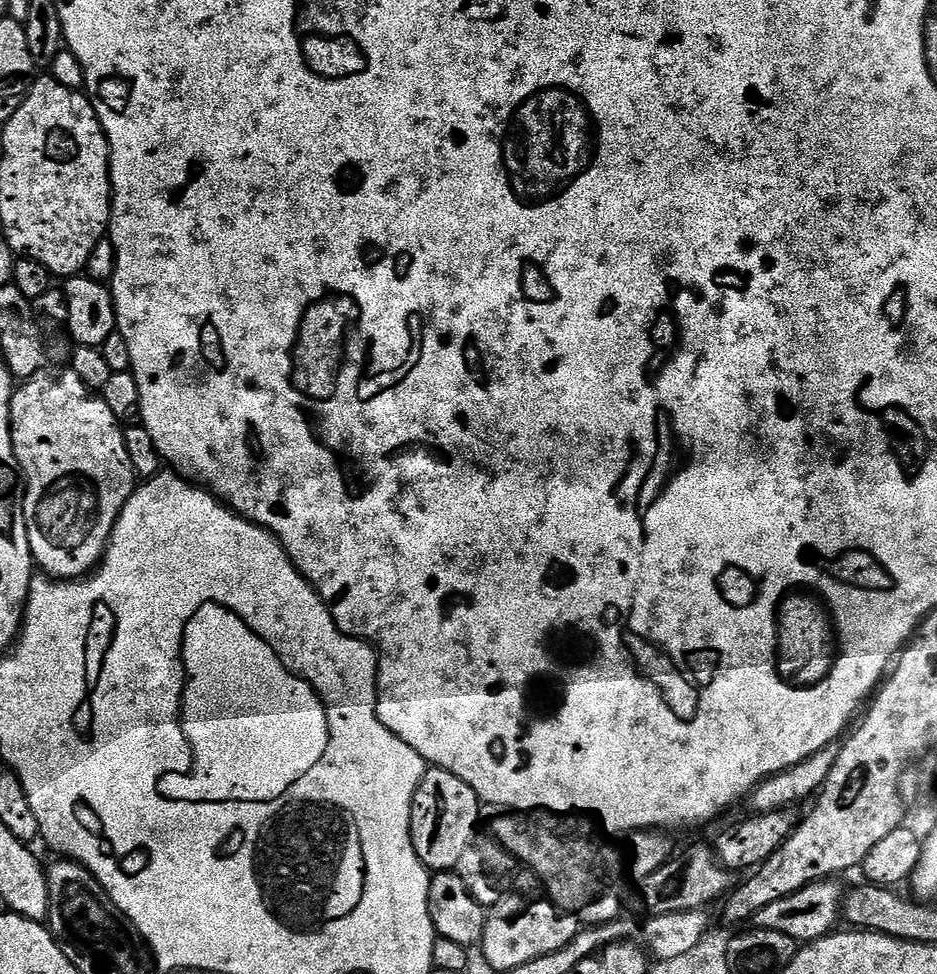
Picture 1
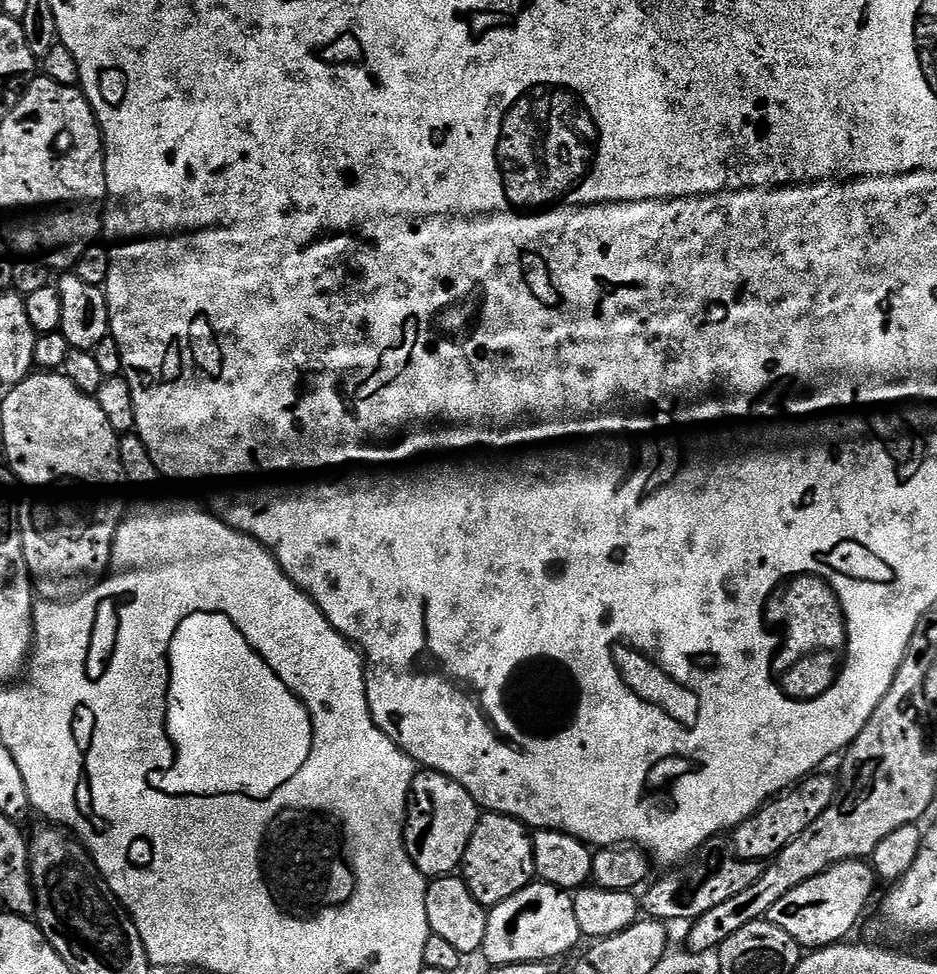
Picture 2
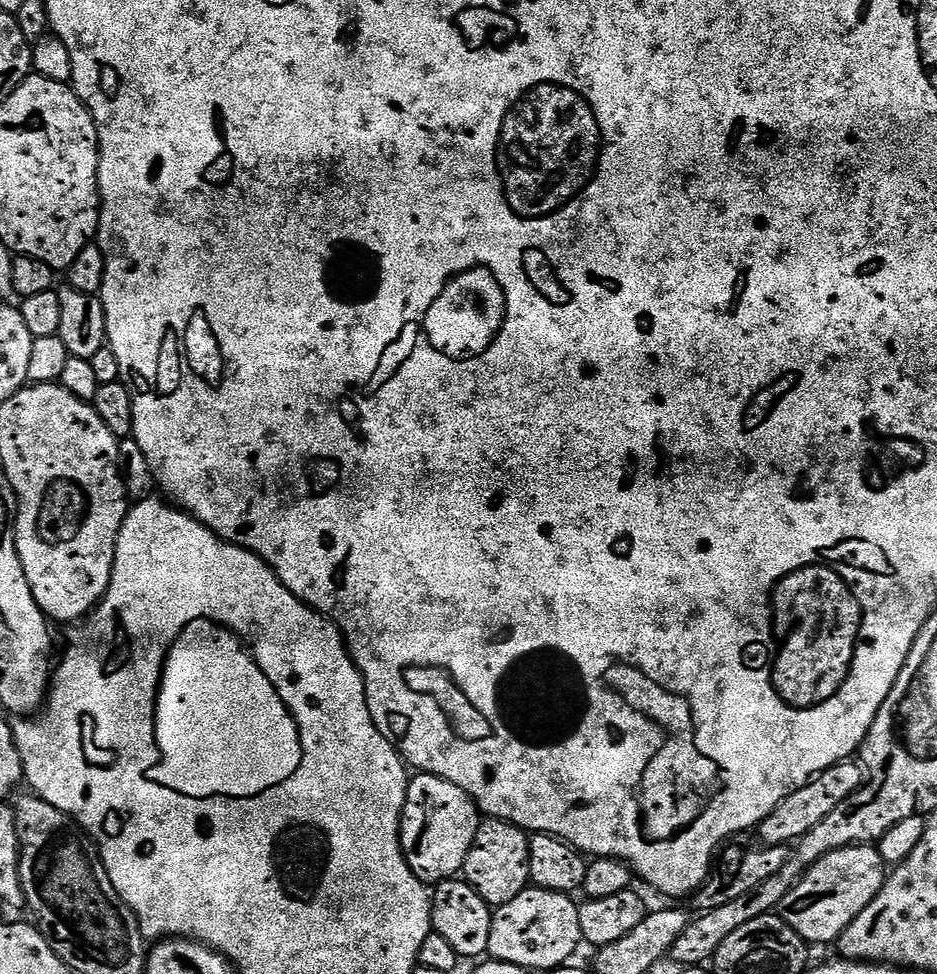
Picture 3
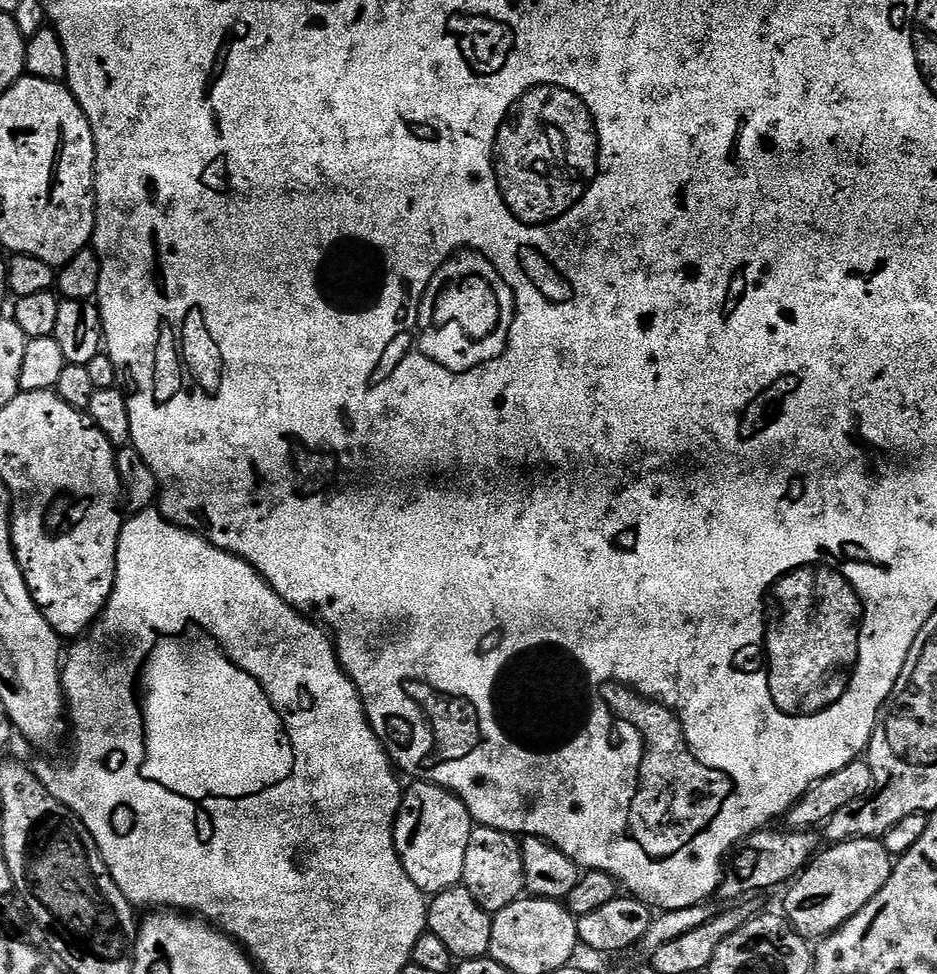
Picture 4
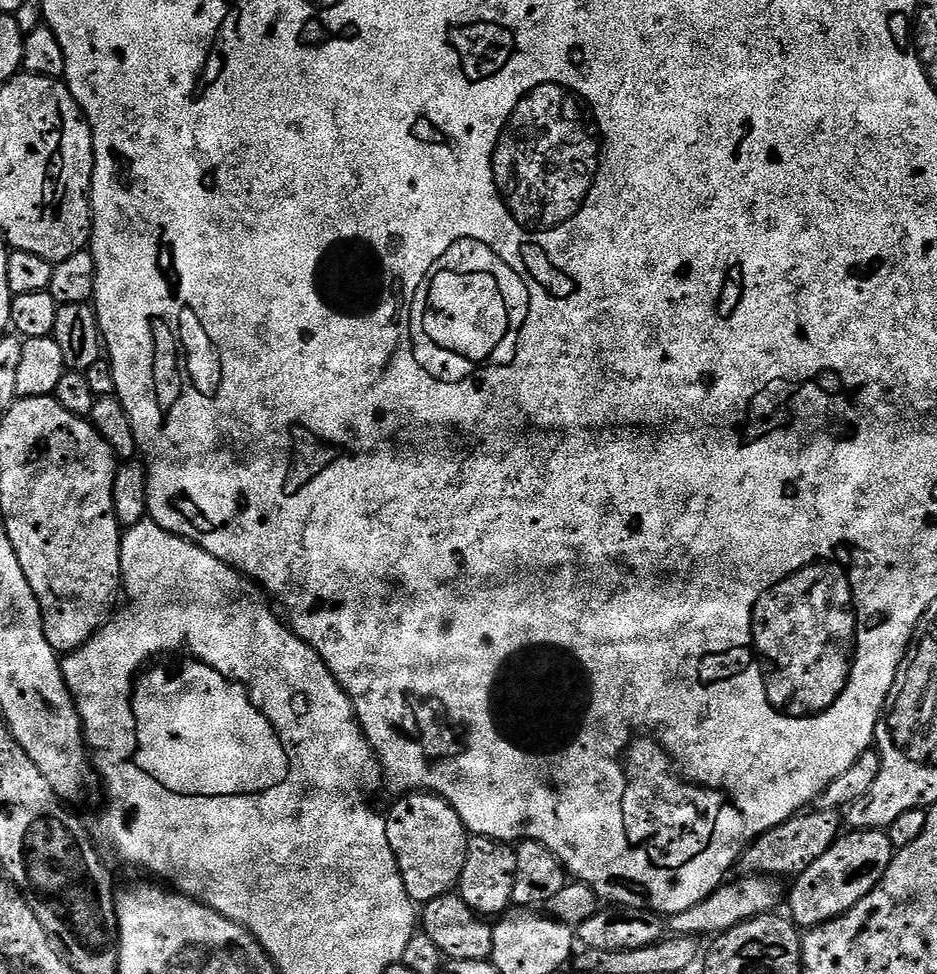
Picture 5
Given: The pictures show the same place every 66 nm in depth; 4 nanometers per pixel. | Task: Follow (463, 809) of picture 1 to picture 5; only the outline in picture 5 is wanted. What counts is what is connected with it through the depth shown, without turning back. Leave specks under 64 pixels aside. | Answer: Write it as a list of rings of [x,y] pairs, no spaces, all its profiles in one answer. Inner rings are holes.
[[[421,790],[401,795],[399,799],[386,812],[386,834],[390,838],[390,850],[394,850],[398,870],[410,898],[423,906],[434,898],[449,895],[459,885],[470,833],[464,827],[462,818],[458,818],[454,806],[440,796]]]

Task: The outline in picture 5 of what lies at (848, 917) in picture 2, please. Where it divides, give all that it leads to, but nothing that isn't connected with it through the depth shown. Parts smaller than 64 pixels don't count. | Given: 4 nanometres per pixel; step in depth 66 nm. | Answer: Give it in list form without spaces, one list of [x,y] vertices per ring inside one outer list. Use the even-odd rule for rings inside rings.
[[[852,830],[841,835],[824,851],[822,858],[818,858],[818,862],[809,866],[801,876],[795,877],[793,884],[796,885],[786,896],[786,908],[788,904],[791,919],[801,929],[807,930],[850,911],[855,904],[862,902],[862,898],[866,898],[866,894],[870,894],[870,890],[874,890],[874,886],[878,886],[893,855],[887,831]]]

